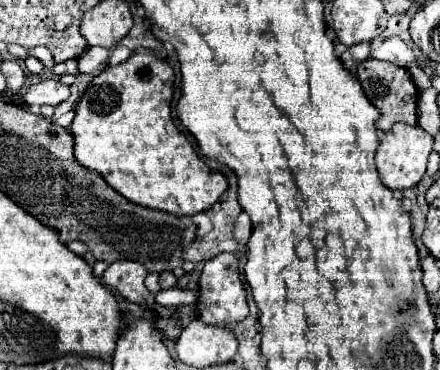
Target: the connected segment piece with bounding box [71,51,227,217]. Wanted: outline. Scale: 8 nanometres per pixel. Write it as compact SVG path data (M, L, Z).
M151 51L133 53L125 63L115 67L107 65L91 79L85 95L77 105L71 133L75 137L75 159L83 167L97 171L109 187L137 205L183 217L207 211L215 201L219 201L227 189L227 179L219 171L211 169L203 159L199 159L187 137L175 127L171 117L173 91L175 71L167 61L159 59Z

